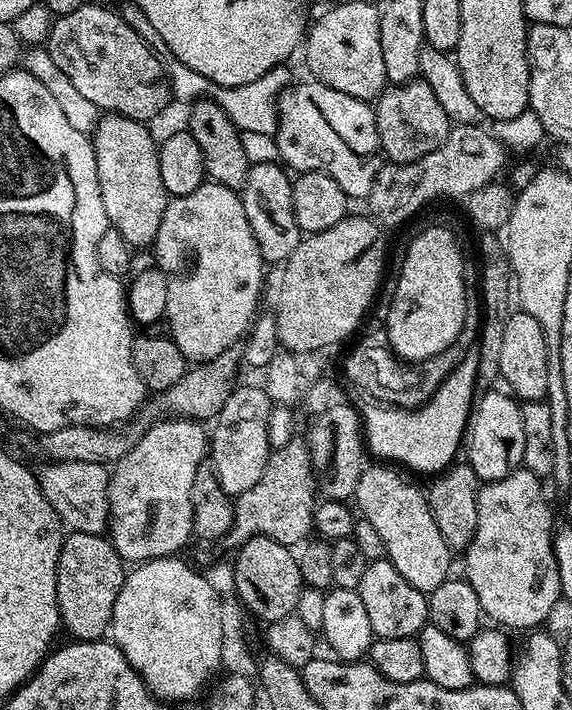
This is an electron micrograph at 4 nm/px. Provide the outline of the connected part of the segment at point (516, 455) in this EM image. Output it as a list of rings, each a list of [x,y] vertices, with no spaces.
[[[489,390],[483,393],[475,401],[472,414],[468,418],[466,462],[481,482],[506,478],[524,463],[525,435],[522,428],[521,405],[507,391],[496,391]]]

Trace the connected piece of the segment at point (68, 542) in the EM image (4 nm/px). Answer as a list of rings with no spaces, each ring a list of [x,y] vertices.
[[[69,531],[64,537],[64,545],[58,554],[58,570],[56,571],[56,597],[60,607],[60,618],[63,627],[68,627],[69,637],[76,640],[98,640],[109,631],[111,615],[114,614],[114,602],[120,599],[120,591],[124,585],[126,562],[112,545],[107,535],[82,534]]]

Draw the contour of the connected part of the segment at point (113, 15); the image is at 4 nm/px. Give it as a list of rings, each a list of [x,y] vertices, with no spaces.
[[[81,2],[78,10],[53,19],[46,47],[58,70],[62,70],[62,74],[70,78],[70,83],[105,113],[152,122],[152,119],[170,104],[168,80],[164,76],[162,66],[152,55],[150,46],[123,21],[119,11],[112,9],[111,12],[100,4]]]

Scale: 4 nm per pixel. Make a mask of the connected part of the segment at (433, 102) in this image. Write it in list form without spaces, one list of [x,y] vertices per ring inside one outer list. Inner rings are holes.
[[[423,78],[389,87],[375,101],[380,151],[393,164],[409,164],[442,147],[448,138],[450,121],[434,92]]]

